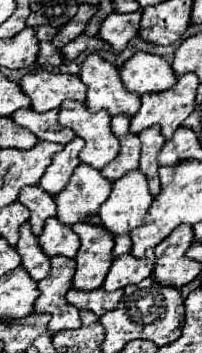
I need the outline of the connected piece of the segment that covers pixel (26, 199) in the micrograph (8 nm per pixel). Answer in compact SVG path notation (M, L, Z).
M26 186L22 188L18 200L30 210L30 224L34 236L40 236L46 218L56 216L54 198L48 192L44 192L40 186Z

